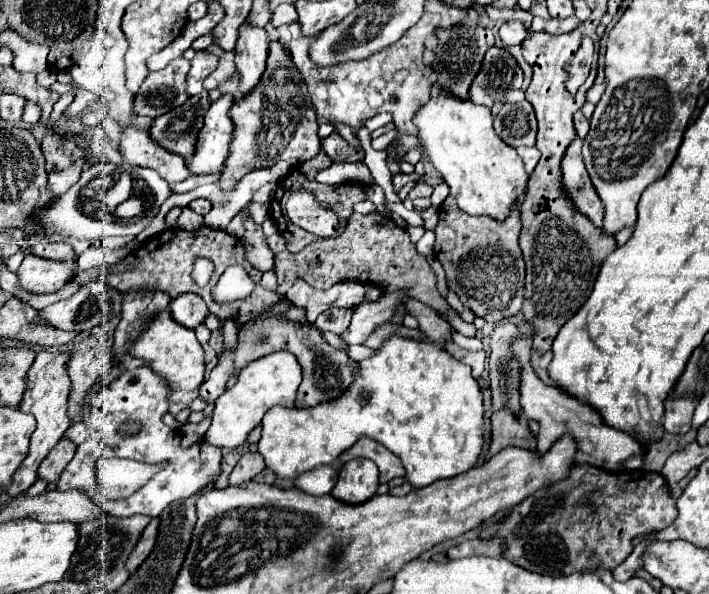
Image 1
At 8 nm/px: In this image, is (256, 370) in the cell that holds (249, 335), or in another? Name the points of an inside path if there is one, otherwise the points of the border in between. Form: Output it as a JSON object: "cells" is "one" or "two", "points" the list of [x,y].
{"cells":"two","points":[[240,370],[244,369],[251,361],[256,361],[277,351],[289,351],[289,353],[294,355]]}

